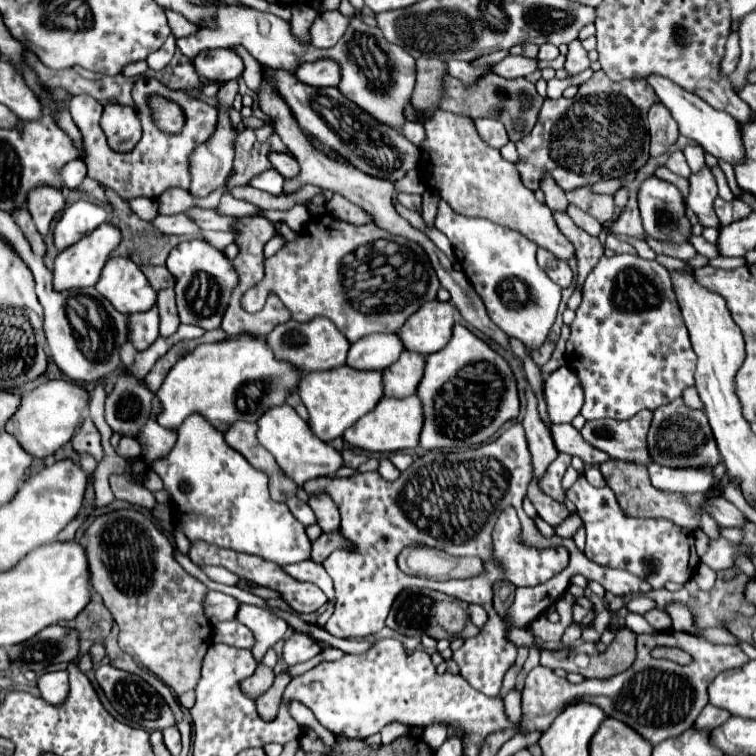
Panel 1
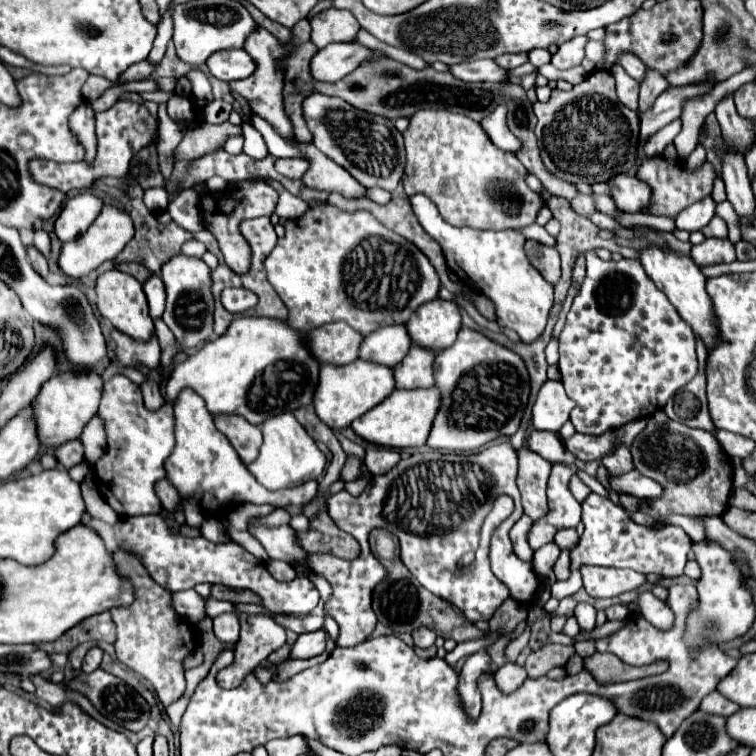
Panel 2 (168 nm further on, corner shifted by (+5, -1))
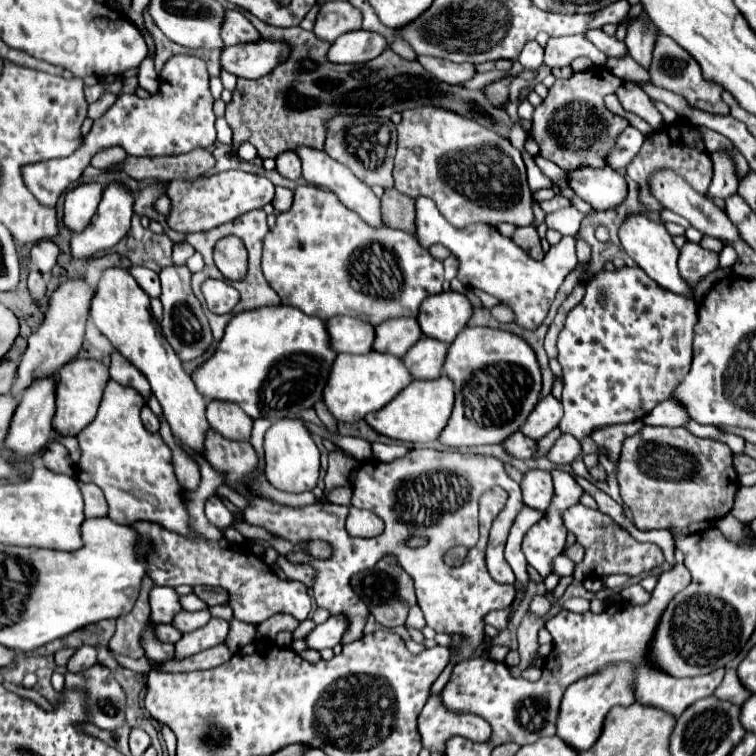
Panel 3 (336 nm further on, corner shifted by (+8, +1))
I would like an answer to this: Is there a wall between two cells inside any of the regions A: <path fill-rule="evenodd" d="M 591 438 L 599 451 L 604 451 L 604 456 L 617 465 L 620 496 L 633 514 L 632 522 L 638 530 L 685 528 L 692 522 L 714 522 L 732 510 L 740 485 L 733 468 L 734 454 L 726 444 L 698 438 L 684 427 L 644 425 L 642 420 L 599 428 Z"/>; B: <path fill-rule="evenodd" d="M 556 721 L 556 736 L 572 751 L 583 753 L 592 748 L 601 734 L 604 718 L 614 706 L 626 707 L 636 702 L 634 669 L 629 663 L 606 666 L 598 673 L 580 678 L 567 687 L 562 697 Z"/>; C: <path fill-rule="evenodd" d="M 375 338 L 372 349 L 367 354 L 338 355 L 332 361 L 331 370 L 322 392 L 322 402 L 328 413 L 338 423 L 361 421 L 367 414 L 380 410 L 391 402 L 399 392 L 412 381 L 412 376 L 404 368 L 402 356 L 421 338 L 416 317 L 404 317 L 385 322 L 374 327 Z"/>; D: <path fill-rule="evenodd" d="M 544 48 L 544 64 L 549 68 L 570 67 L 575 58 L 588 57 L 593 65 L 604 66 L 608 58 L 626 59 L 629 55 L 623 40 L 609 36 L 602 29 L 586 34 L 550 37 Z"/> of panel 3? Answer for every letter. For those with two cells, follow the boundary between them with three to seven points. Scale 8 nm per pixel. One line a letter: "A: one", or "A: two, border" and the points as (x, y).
A: two, border (644, 425), (622, 443), (617, 464)
B: one
C: two, border (372, 350), (387, 354), (401, 358)
D: two, border (586, 34), (586, 37), (608, 57)

